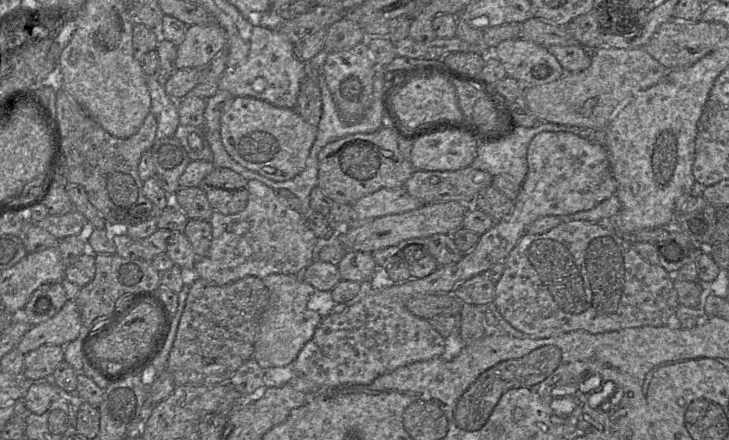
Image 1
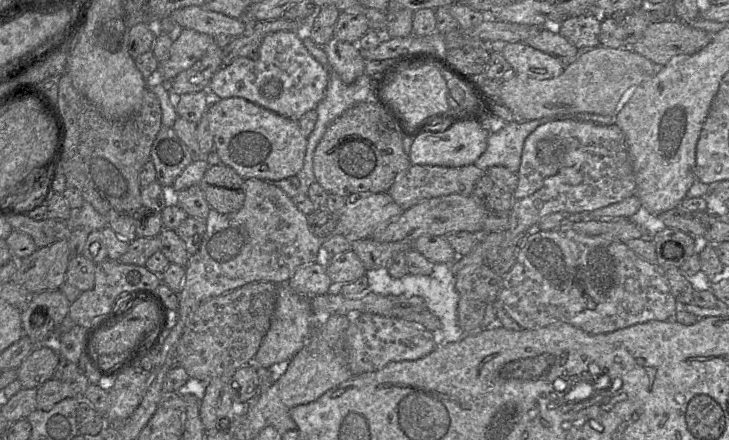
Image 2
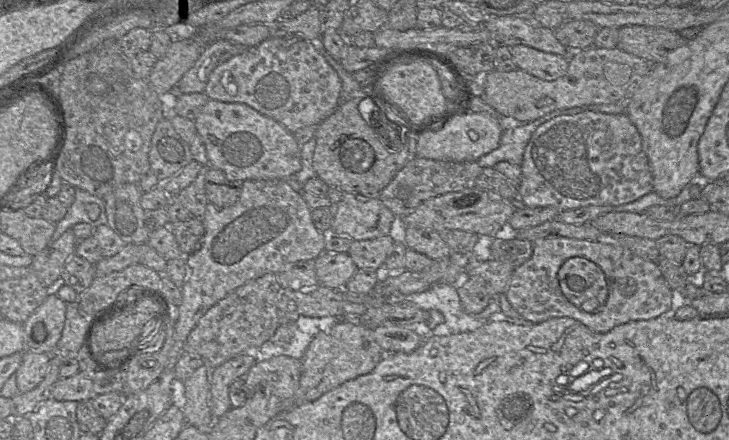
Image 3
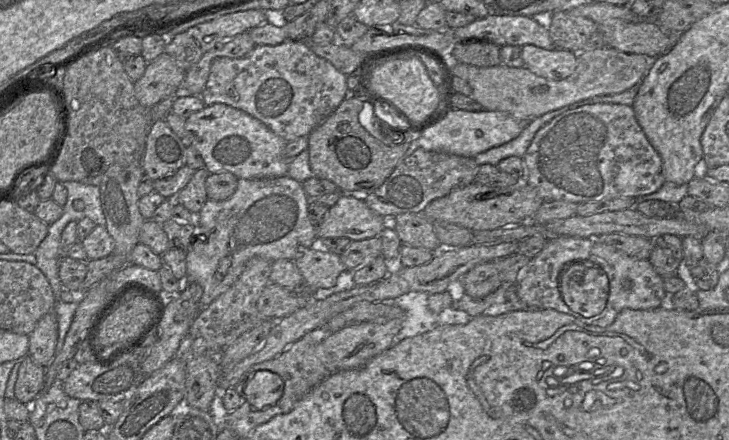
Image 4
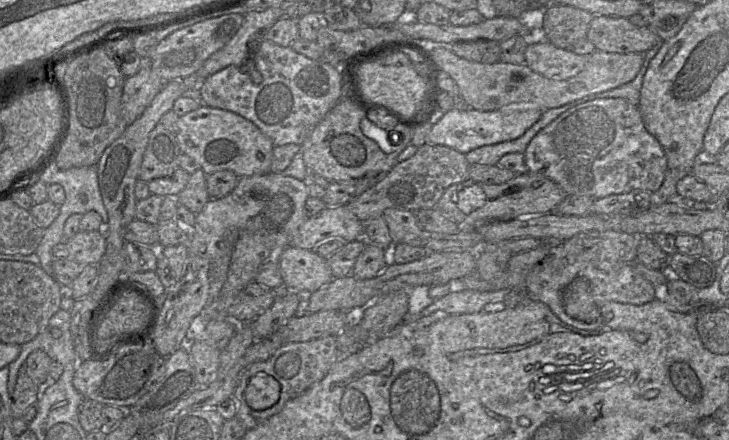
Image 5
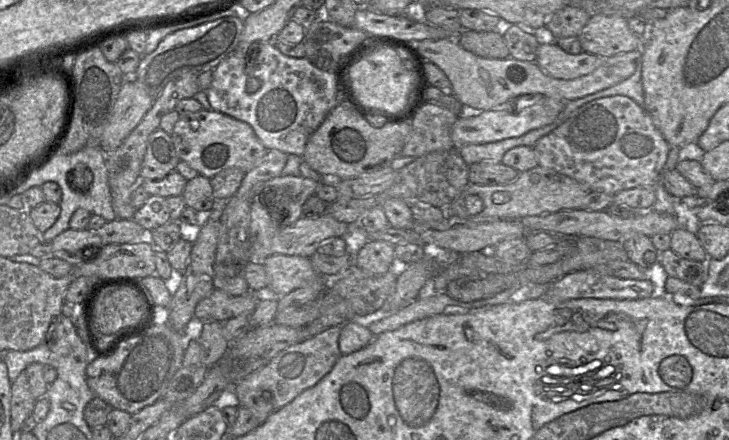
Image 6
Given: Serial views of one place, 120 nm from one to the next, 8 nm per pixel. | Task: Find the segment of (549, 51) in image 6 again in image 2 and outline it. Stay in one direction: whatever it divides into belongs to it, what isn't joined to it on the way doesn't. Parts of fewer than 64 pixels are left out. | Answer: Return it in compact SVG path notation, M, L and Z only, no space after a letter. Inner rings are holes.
M524 42L503 44L500 51L511 66L511 72L534 79L556 78L565 69L565 64L559 58L543 53Z

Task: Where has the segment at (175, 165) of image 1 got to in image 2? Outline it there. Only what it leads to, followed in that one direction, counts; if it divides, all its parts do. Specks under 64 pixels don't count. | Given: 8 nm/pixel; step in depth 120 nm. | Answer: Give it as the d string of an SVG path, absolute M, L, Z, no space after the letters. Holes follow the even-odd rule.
M162 125L152 144L150 160L155 167L156 181L172 188L177 177L193 161L193 156L173 128Z

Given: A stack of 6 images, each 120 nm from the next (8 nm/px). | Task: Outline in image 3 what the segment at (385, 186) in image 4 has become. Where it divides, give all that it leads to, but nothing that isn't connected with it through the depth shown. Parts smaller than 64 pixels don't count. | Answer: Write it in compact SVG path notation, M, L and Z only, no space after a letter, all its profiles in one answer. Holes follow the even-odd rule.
M412 157L380 192L378 198L401 219L430 198L475 187L475 180L481 172L482 167L477 162L439 161Z

